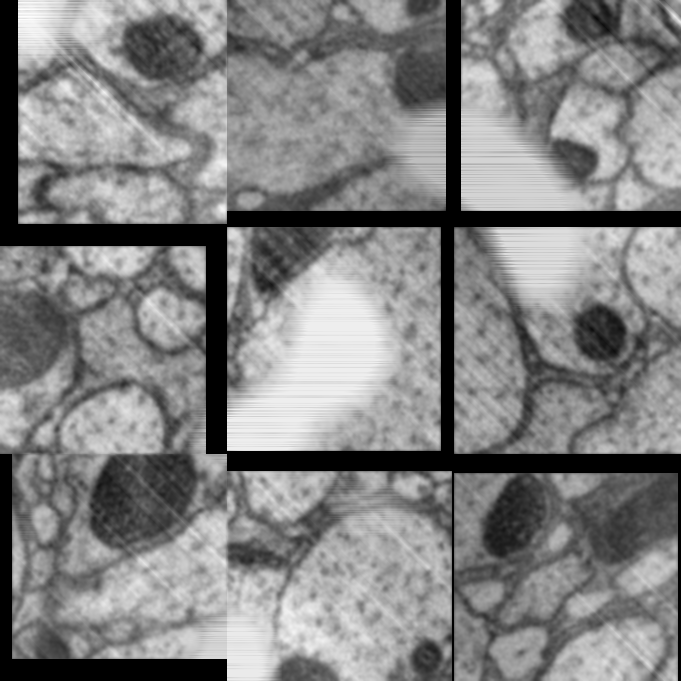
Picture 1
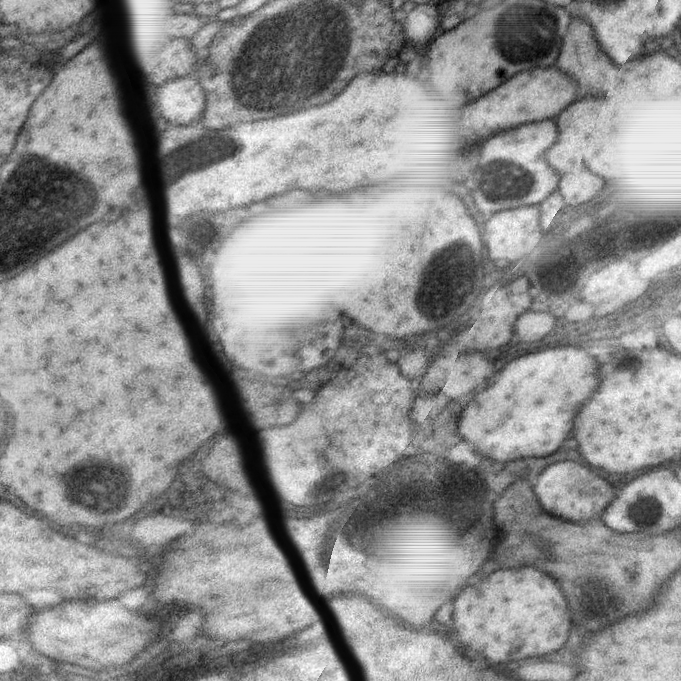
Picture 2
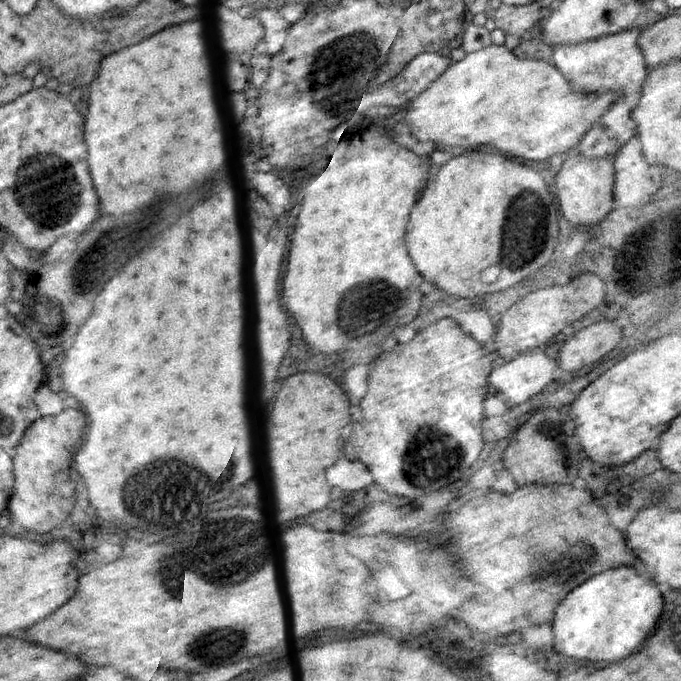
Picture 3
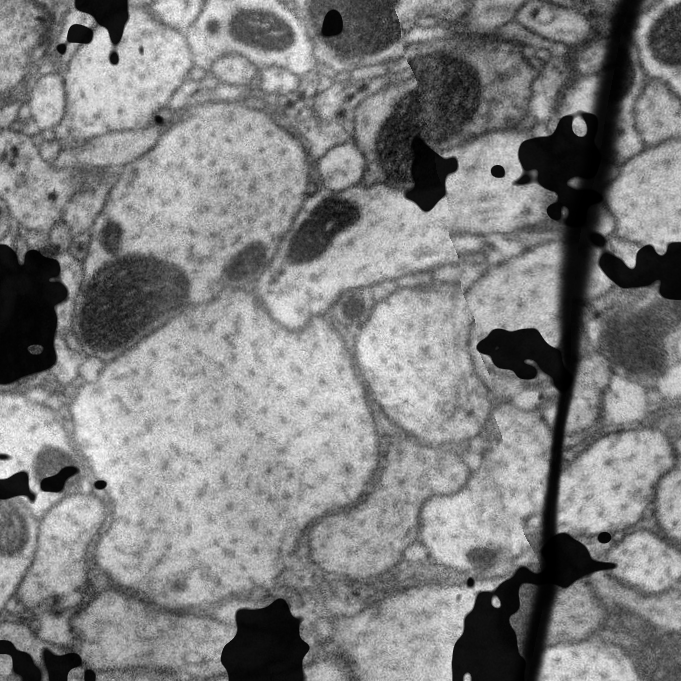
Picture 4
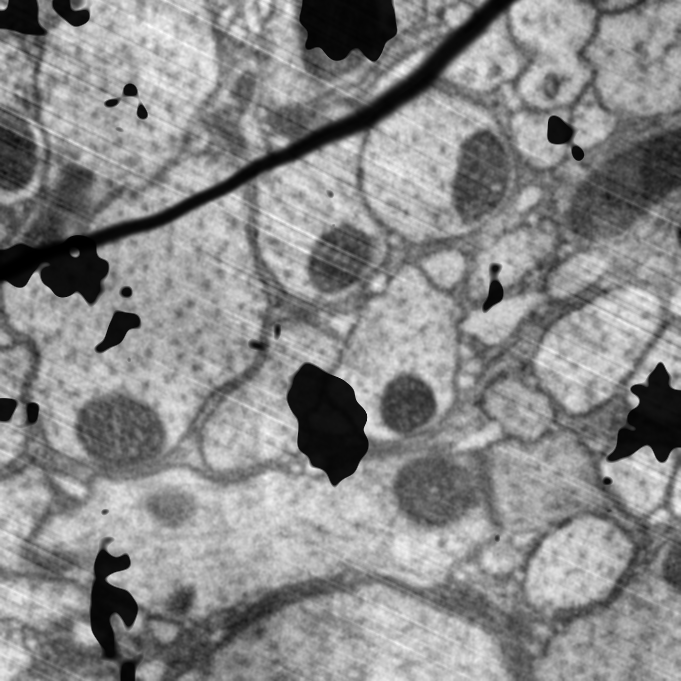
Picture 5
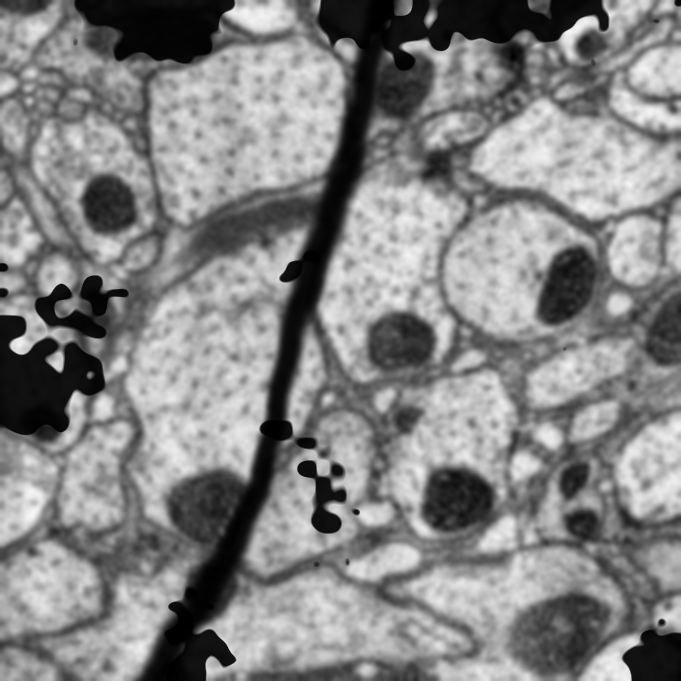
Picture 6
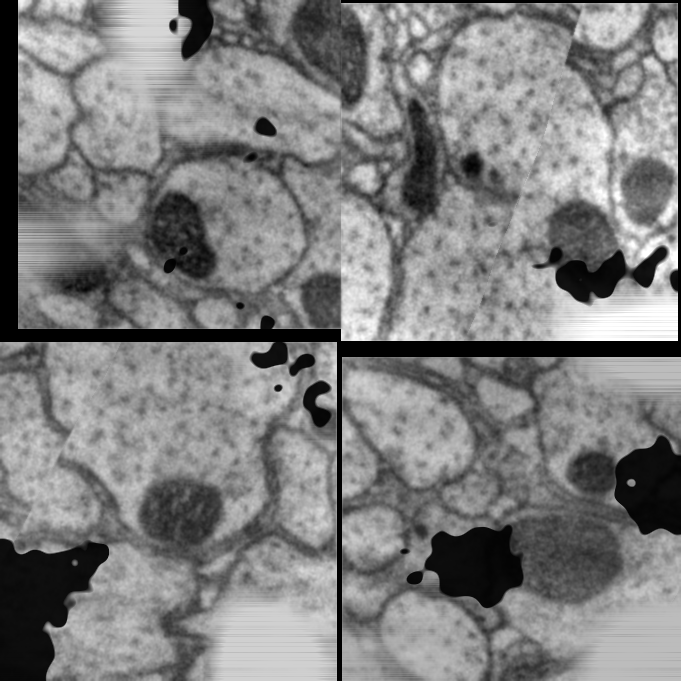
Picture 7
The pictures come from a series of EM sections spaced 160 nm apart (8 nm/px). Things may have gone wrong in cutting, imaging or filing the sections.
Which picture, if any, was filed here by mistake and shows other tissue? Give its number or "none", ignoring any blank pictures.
none

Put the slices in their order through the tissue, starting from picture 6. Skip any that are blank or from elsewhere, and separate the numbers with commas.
6, 3, 5, 7, 1, 2, 4

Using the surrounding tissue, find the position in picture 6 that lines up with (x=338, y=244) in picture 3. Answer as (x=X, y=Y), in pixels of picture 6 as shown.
(x=357, y=281)

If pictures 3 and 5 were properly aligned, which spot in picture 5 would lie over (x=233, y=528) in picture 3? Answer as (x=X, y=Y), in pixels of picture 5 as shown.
(x=175, y=486)

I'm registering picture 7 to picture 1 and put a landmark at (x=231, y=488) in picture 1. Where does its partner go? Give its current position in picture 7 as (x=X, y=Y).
(x=664, y=32)

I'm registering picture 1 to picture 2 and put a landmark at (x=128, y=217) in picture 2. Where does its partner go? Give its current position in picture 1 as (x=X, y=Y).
(x=368, y=240)

